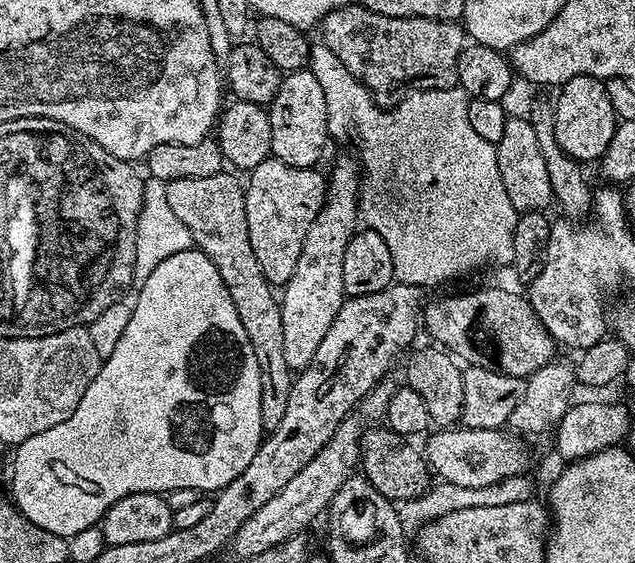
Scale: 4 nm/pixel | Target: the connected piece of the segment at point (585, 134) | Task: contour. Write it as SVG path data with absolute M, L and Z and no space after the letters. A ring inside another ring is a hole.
M591 75L574 77L562 84L558 94L558 101L554 103L554 131L557 133L557 143L581 163L599 160L611 144L618 124L618 116L612 109L605 82Z

